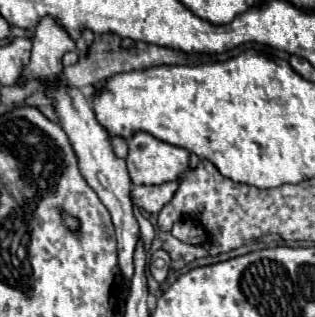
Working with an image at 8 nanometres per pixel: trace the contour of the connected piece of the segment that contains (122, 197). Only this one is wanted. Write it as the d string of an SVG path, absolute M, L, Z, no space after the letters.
M57 87L51 93L57 99L57 115L61 119L61 127L71 139L71 145L75 147L75 153L79 155L79 169L83 171L83 177L87 179L89 187L99 195L103 205L109 209L117 233L117 253L119 253L119 269L127 281L133 279L133 253L139 241L139 223L133 213L133 203L129 199L129 189L131 189L131 179L125 167L125 159L117 157L109 133L105 127L99 125L95 119L95 113L91 109L89 99L85 99L83 91L79 89L67 89L67 87Z

